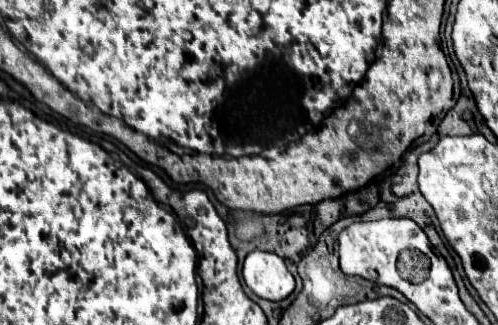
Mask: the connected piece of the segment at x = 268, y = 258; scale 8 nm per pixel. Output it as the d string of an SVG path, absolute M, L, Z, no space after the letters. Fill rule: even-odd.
M253 250L243 262L245 284L265 300L285 300L295 290L295 278L283 258L273 252Z

